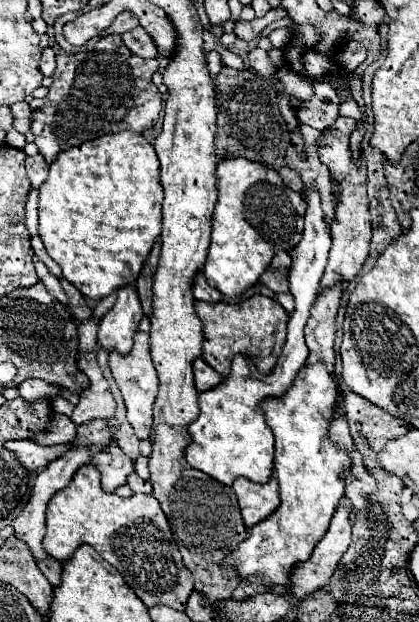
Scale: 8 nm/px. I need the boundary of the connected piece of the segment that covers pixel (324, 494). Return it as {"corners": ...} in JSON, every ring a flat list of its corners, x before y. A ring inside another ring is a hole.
{"corners":[[318,363,302,367,294,385,282,399,266,399,260,405,276,437,274,477,280,485,282,503,278,511,248,531,246,543,240,543,240,547,226,557,226,563,236,565,240,579,288,589,292,569,312,555,312,549,328,531,334,509,344,497,340,473,350,465,350,457,328,439,328,423,332,421,336,399,336,381,326,367]]}

